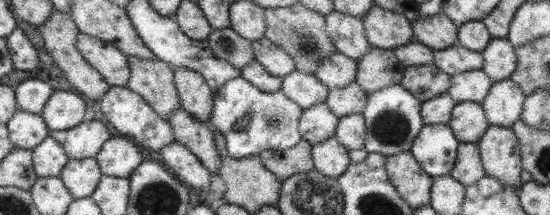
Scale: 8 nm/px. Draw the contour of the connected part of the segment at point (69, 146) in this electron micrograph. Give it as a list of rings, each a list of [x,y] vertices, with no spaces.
[[[91,119],[69,131],[51,130],[50,136],[61,143],[69,159],[96,158],[105,142],[113,138],[103,122]]]

